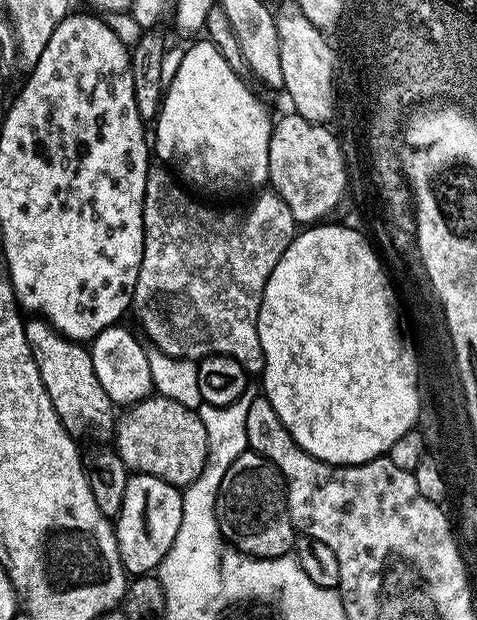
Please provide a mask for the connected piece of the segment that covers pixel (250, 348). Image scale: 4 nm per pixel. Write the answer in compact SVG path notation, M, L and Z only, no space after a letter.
M149 167L146 174L146 194L144 195L144 249L142 250L142 266L138 270L138 282L132 295L132 308L144 327L143 335L148 335L147 343L151 347L165 352L178 359L201 361L206 356L232 356L244 367L249 374L260 374L264 370L264 351L258 338L258 314L262 306L262 294L266 290L266 282L270 274L274 274L274 266L278 266L278 258L286 254L290 242L298 231L298 225L294 214L290 214L290 206L282 202L277 192L264 190L260 196L245 212L227 212L224 208L211 208L208 204L199 204L192 196L183 192L185 189L178 183L177 177L167 167Z

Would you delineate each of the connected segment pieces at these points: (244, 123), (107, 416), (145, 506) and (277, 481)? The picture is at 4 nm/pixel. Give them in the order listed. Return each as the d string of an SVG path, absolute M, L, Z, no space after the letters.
M200 38L189 44L192 45L184 48L182 66L178 66L174 82L166 86L160 115L154 121L155 159L157 156L161 165L175 170L185 185L193 184L204 192L217 192L220 196L228 196L231 192L248 192L251 188L263 189L268 184L268 155L273 117L268 117L263 102L244 85L245 77L235 72L230 62L226 62L226 58L218 54L211 40Z
M43 318L25 319L24 329L34 366L38 366L38 374L46 386L46 394L50 394L50 402L66 431L74 438L93 436L96 439L93 441L107 441L104 439L113 435L118 412L106 390L102 390L98 374L94 374L91 351L81 341L63 336L53 324Z
M141 472L129 475L126 498L122 500L120 515L115 517L114 527L120 556L124 559L124 568L130 574L152 574L159 569L160 563L174 546L174 538L178 538L183 509L181 489L170 482Z
M243 452L226 470L218 497L218 519L225 540L257 560L273 560L289 555L298 539L298 529L290 518L288 489L284 475L262 454Z

